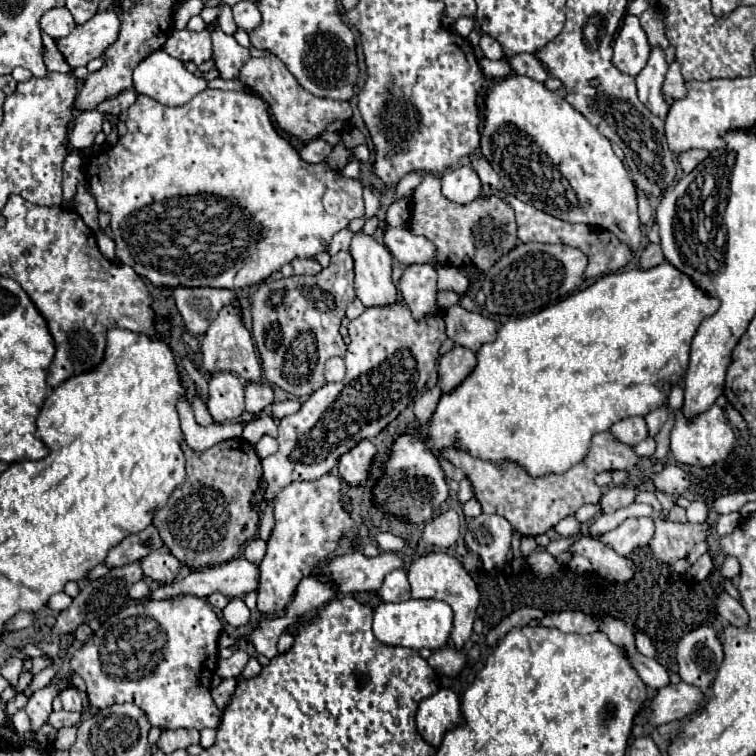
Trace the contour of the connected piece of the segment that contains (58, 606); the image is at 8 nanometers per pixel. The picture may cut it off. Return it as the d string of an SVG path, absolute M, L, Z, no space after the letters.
M59 592L59 594L55 594L55 596L49 600L49 608L57 610L57 612L65 610L69 604L71 604L71 598L69 598L65 592Z

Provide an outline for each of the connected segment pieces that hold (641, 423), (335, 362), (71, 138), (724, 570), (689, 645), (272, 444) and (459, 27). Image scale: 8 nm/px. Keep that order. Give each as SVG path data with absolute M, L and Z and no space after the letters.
M633 416L633 418L625 418L625 420L619 420L617 424L613 424L611 434L629 446L637 446L639 442L643 442L649 436L649 428L647 428L647 422L643 416Z
M329 358L325 362L325 380L327 382L337 382L345 376L345 364L341 358Z
M89 110L89 112L81 112L69 126L69 134L67 134L67 146L73 152L83 152L85 148L93 146L95 142L95 134L101 130L103 124L103 116L97 110Z
M725 558L725 562L723 562L723 566L721 566L721 574L725 576L725 578L735 578L735 576L739 576L739 562L735 560L735 558Z
M701 624L687 632L677 642L675 658L679 664L681 680L707 692L723 660L721 642L715 630L707 624Z
M263 436L263 438L259 440L259 444L255 446L255 450L257 450L259 458L267 458L267 456L275 454L275 450L277 450L277 440L275 440L275 438L269 438L269 436Z
M459 18L457 22L455 22L455 26L453 26L453 30L459 34L459 36L467 36L471 30L475 28L475 20L473 18Z

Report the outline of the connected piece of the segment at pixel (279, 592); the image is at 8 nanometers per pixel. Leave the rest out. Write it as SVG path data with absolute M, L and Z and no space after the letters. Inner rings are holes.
M325 474L323 478L315 480L315 482L291 482L289 486L285 486L279 494L277 494L277 504L275 504L275 528L269 536L267 542L267 554L263 558L263 562L259 564L259 600L257 600L257 608L265 614L273 614L273 612L281 612L287 608L287 604L291 602L297 584L301 582L303 576L309 576L311 570L315 570L321 562L327 560L327 556L337 548L339 538L351 530L353 520L349 518L349 514L345 514L345 510L341 508L341 486L339 486L339 478L333 474Z

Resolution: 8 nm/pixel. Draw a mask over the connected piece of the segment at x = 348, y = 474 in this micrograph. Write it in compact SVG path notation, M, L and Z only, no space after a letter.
M367 440L355 444L351 450L347 450L341 458L339 458L339 474L343 480L347 480L349 484L359 484L367 478L367 468L373 460L375 454L375 446Z

